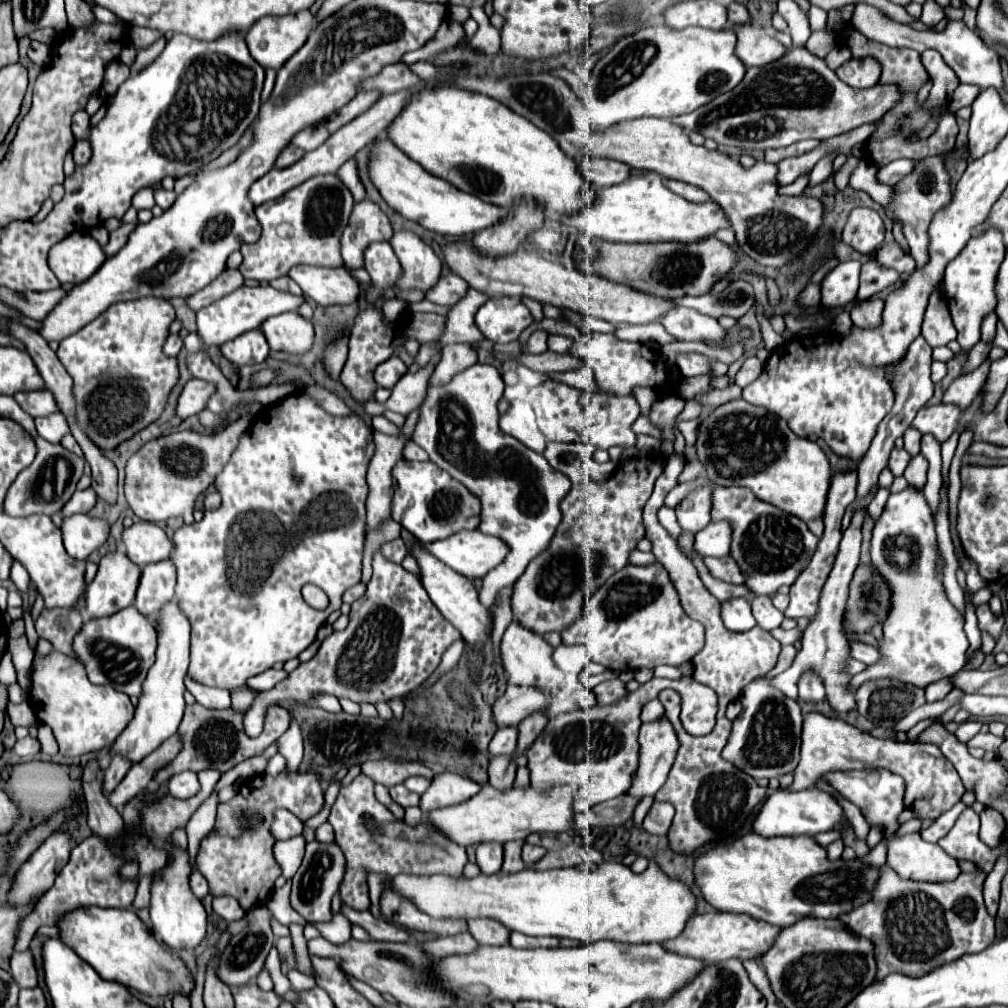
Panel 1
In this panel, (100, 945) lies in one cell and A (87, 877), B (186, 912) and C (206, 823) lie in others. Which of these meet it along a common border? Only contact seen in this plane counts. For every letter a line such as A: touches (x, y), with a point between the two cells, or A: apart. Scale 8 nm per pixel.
A: touches (94, 906)
B: touches (155, 935)
C: apart

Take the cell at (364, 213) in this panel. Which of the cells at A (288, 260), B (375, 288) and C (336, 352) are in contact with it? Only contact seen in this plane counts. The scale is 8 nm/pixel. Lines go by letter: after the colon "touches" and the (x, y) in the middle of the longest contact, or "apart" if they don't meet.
A: touches (342, 233)
B: touches (368, 245)
C: apart

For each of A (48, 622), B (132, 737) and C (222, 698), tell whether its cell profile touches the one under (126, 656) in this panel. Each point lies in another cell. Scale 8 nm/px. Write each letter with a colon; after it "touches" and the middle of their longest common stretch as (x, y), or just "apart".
A: touches (74, 639)
B: touches (154, 658)
C: apart

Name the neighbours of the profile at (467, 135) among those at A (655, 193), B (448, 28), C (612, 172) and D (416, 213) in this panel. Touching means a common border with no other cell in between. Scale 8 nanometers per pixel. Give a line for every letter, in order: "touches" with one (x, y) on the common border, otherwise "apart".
A: touches (582, 209)
B: apart
C: touches (584, 175)
D: touches (444, 179)

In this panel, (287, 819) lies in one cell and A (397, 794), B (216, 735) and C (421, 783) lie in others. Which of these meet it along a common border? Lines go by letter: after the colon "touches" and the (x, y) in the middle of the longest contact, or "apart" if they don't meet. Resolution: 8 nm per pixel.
A: apart
B: apart
C: apart

